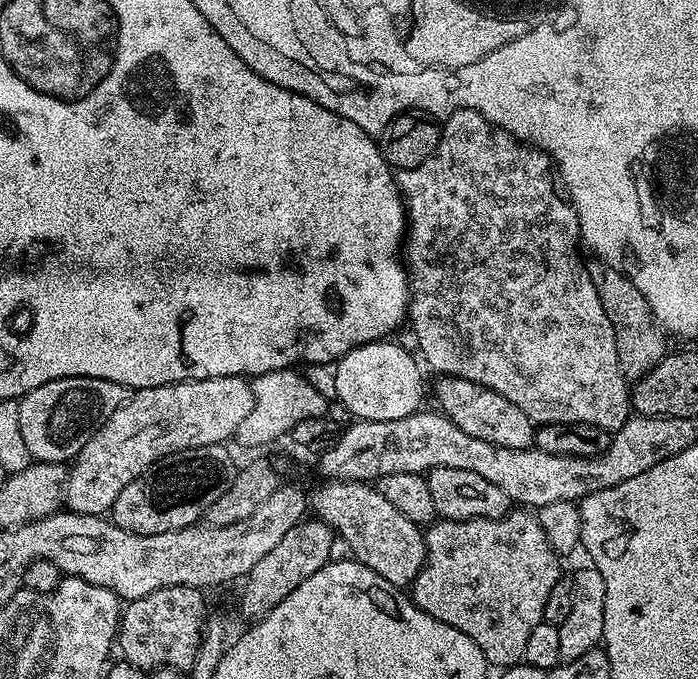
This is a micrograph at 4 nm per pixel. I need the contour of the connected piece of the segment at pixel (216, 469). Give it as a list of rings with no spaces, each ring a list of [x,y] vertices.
[[[224,444],[198,446],[157,460],[144,471],[143,476],[134,478],[134,482],[130,482],[130,486],[126,486],[126,490],[122,490],[122,494],[118,494],[118,498],[110,509],[112,523],[130,534],[142,534],[143,536],[173,532],[179,528],[189,528],[191,524],[197,523],[207,513],[208,508],[214,506],[214,502],[218,502],[218,498],[222,498],[222,494],[226,494],[226,490],[230,490],[236,477],[238,464],[232,461],[232,456],[226,449]]]

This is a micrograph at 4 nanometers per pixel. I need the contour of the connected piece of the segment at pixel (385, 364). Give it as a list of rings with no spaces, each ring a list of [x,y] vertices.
[[[391,339],[373,340],[351,348],[335,361],[337,387],[335,399],[350,410],[356,420],[397,420],[421,411],[420,399],[424,396],[424,376],[420,373],[422,364],[409,349]]]

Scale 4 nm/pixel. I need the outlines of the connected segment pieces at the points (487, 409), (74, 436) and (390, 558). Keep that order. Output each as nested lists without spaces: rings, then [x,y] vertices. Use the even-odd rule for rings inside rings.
[[[440,376],[436,384],[436,400],[439,411],[473,438],[482,438],[482,442],[490,442],[494,446],[506,446],[506,450],[526,450],[533,447],[537,425],[510,398],[502,398],[494,390],[482,386],[478,382],[470,382],[457,376]]]
[[[89,376],[54,378],[25,396],[19,397],[18,422],[22,422],[22,439],[33,461],[64,464],[71,461],[90,442],[90,438],[107,422],[130,395],[123,384]]]
[[[329,479],[313,496],[311,493],[310,508],[319,519],[332,527],[333,533],[339,539],[340,536],[344,539],[345,546],[352,551],[349,552],[351,559],[358,561],[359,564],[370,566],[370,570],[374,570],[374,574],[382,574],[386,582],[390,582],[396,588],[407,589],[418,578],[424,560],[428,556],[421,525],[410,522],[406,514],[394,510],[394,506],[390,506],[390,502],[386,502],[386,498],[382,498],[382,494],[371,483]]]

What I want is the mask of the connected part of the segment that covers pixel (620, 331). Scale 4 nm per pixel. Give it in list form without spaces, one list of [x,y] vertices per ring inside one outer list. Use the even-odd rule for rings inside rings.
[[[595,258],[589,259],[586,267],[590,282],[594,282],[594,291],[602,302],[602,310],[606,310],[610,326],[614,326],[614,342],[618,346],[618,358],[624,379],[629,382],[640,380],[647,372],[654,370],[654,366],[658,366],[658,362],[662,362],[662,358],[669,351],[670,345],[664,341],[666,333],[650,310],[642,290],[638,290],[638,286],[634,286],[634,282],[626,278],[626,274]]]

